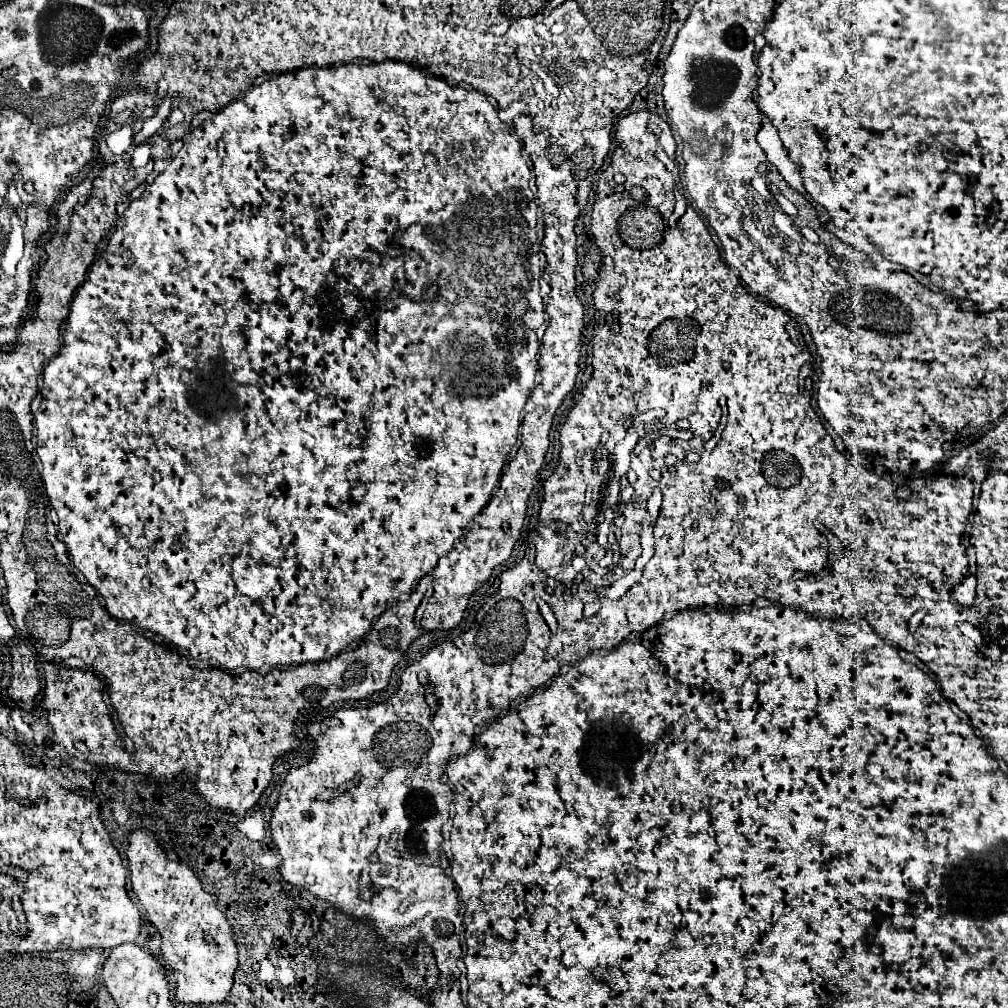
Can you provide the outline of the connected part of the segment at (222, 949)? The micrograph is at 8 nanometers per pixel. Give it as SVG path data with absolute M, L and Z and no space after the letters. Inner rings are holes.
M132 830L126 854L130 860L132 890L140 900L140 906L144 906L150 922L158 928L162 936L162 946L160 946L162 960L174 972L176 978L174 1000L184 1004L224 1004L226 996L234 986L234 972L238 968L238 946L228 918L224 916L224 912L220 912L212 894L202 890L202 882L194 876L194 872L188 870L184 862L170 860L150 832Z

